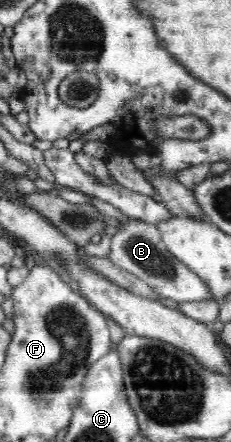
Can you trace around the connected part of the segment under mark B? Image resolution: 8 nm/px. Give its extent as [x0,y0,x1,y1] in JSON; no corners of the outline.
[108,217,214,303]

